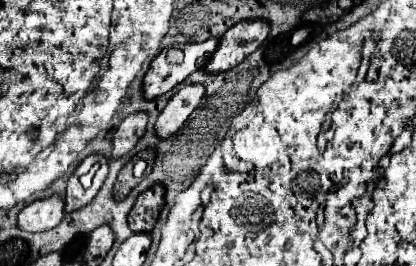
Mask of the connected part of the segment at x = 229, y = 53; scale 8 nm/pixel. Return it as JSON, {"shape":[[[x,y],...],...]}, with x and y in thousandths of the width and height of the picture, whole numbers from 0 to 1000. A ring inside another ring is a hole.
{"shape":[[[587,75],[558,98],[519,173],[495,241],[500,278],[534,278],[567,256],[591,211],[601,211],[644,135],[644,90],[635,75]]]}

